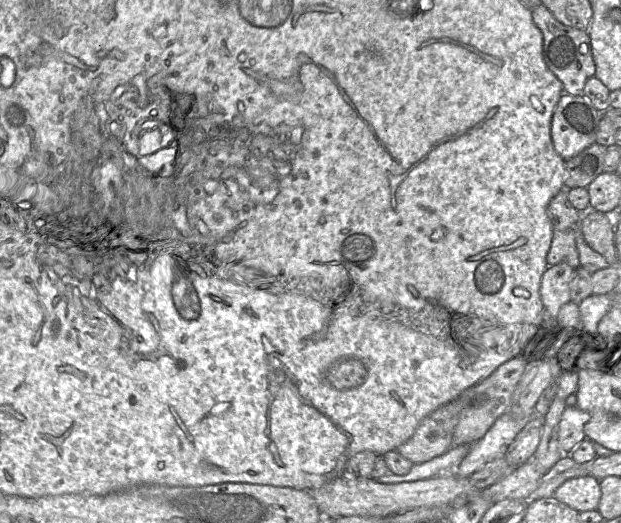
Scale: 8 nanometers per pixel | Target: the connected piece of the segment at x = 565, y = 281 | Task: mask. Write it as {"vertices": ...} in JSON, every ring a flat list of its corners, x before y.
{"vertices":[[567,263,548,266,542,275,540,296,542,311,553,316,555,311,569,300,570,281,575,269]]}

